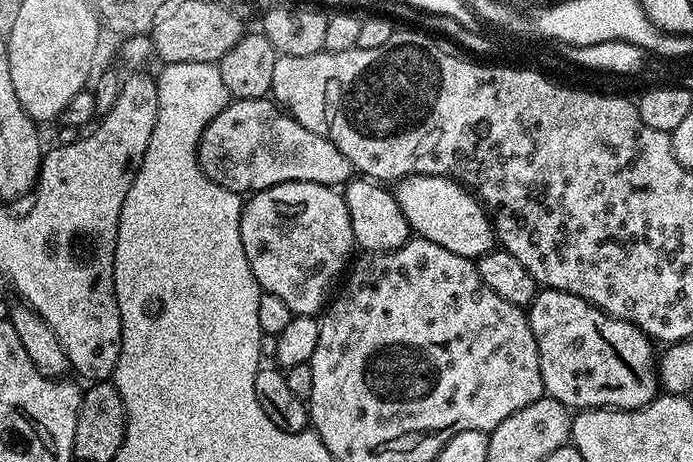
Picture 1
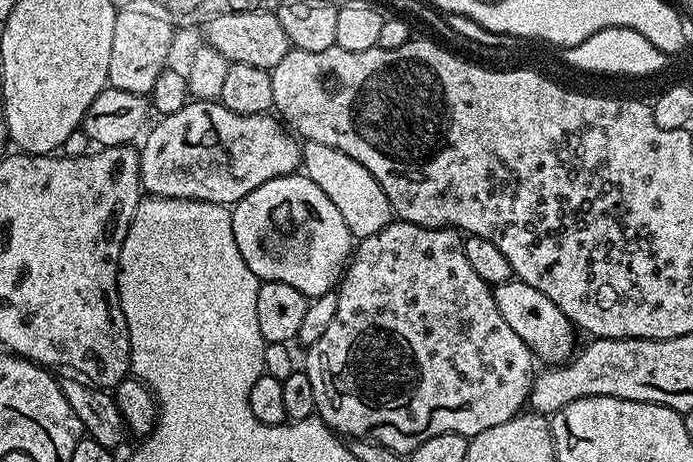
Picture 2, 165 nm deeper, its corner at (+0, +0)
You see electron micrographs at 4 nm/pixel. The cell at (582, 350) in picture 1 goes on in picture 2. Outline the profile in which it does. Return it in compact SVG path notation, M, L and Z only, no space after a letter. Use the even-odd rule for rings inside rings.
M510 279L492 288L494 302L498 302L498 311L501 312L502 318L506 318L506 323L510 325L510 330L526 342L533 357L537 361L541 360L541 365L555 366L557 364L567 364L577 351L576 336L578 329L575 324L542 294L542 290L534 290L534 286L526 286L526 282L518 279Z

